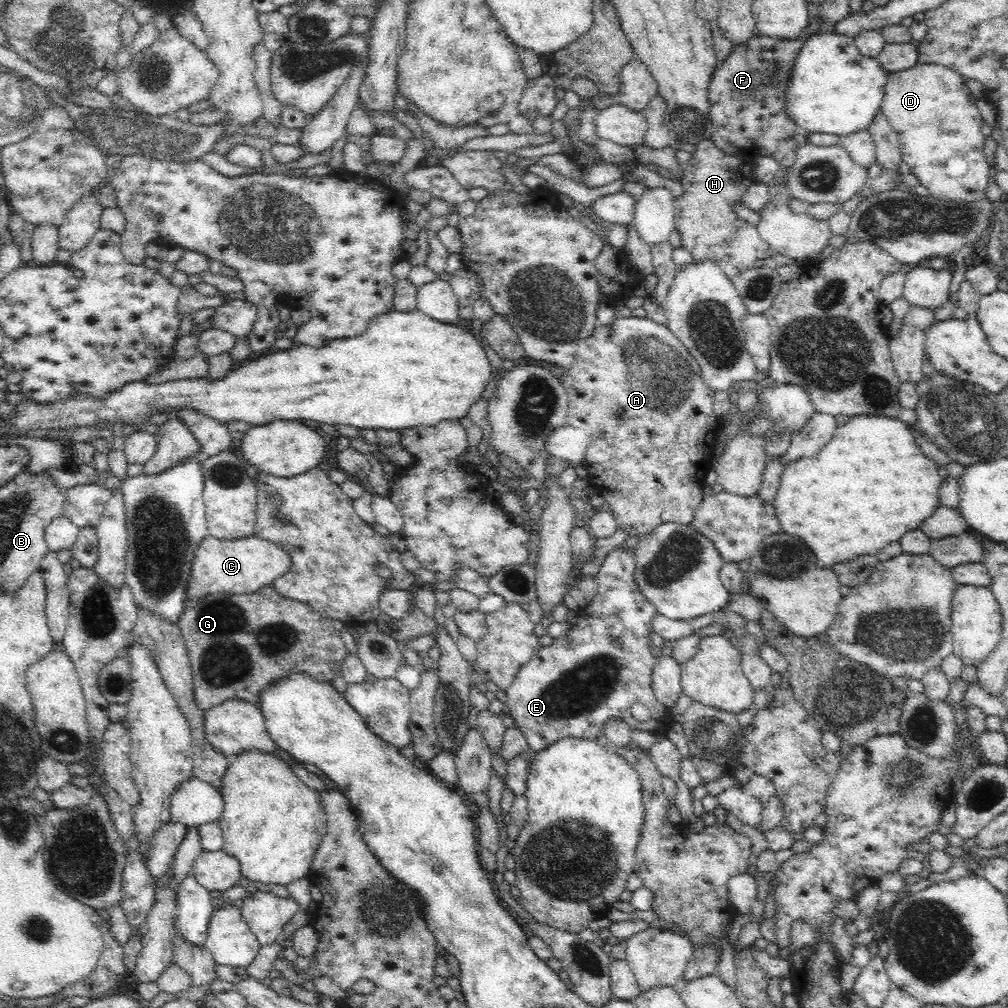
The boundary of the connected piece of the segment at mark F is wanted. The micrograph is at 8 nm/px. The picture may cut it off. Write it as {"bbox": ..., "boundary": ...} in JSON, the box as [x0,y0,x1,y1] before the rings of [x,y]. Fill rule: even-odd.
{"bbox":[708,18,819,159],"boundary":[[[814,18],[811,20],[806,34],[800,37],[800,40],[778,40],[756,34],[752,40],[748,40],[748,44],[735,46],[730,56],[726,58],[726,62],[722,66],[717,66],[708,87],[708,96],[711,106],[710,117],[714,128],[711,140],[722,152],[737,157],[744,156],[747,159],[768,156],[776,150],[776,142],[799,133],[798,128],[792,120],[787,118],[787,112],[784,111],[784,93],[782,92],[788,86],[788,76],[790,76],[796,54],[808,37],[819,32],[818,22],[815,22]]]}

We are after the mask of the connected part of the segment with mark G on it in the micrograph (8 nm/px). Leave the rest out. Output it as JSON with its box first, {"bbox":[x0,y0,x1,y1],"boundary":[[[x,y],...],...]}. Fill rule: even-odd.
{"bbox":[178,585,347,712],"boundary":[[[270,585],[248,595],[222,593],[196,602],[185,600],[183,606],[178,625],[191,660],[192,696],[204,712],[232,699],[244,700],[259,708],[263,692],[292,673],[304,673],[313,681],[322,683],[332,683],[341,675],[347,651],[340,631],[308,604],[278,595]]]}

